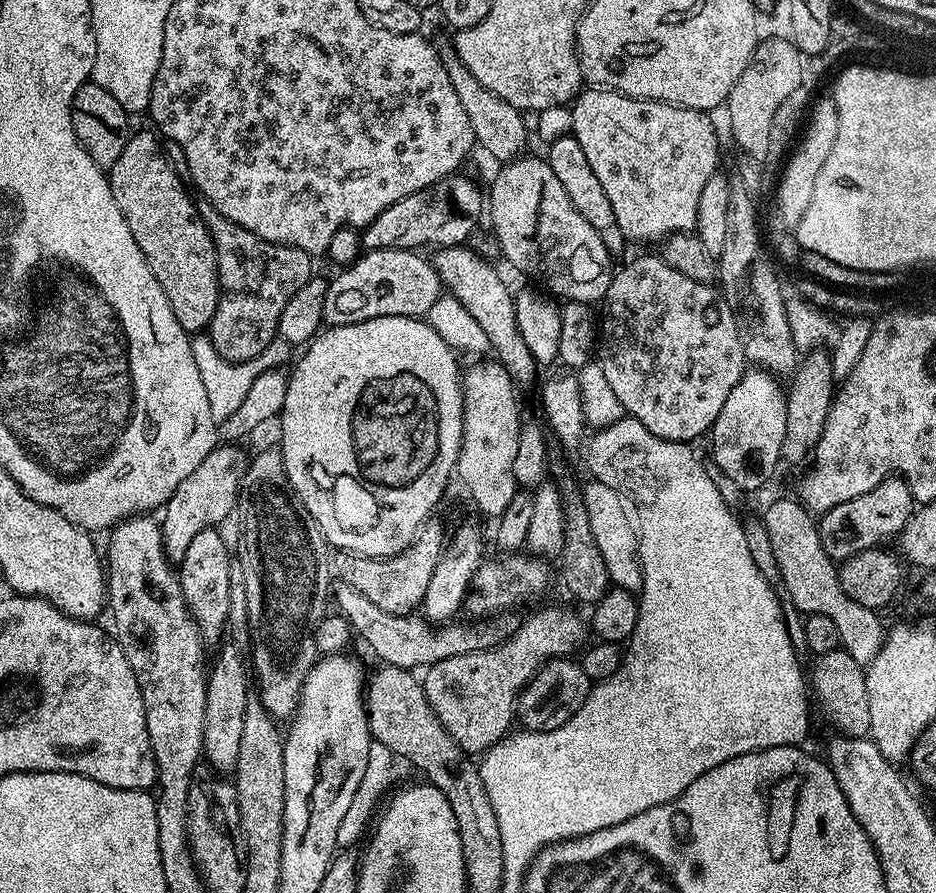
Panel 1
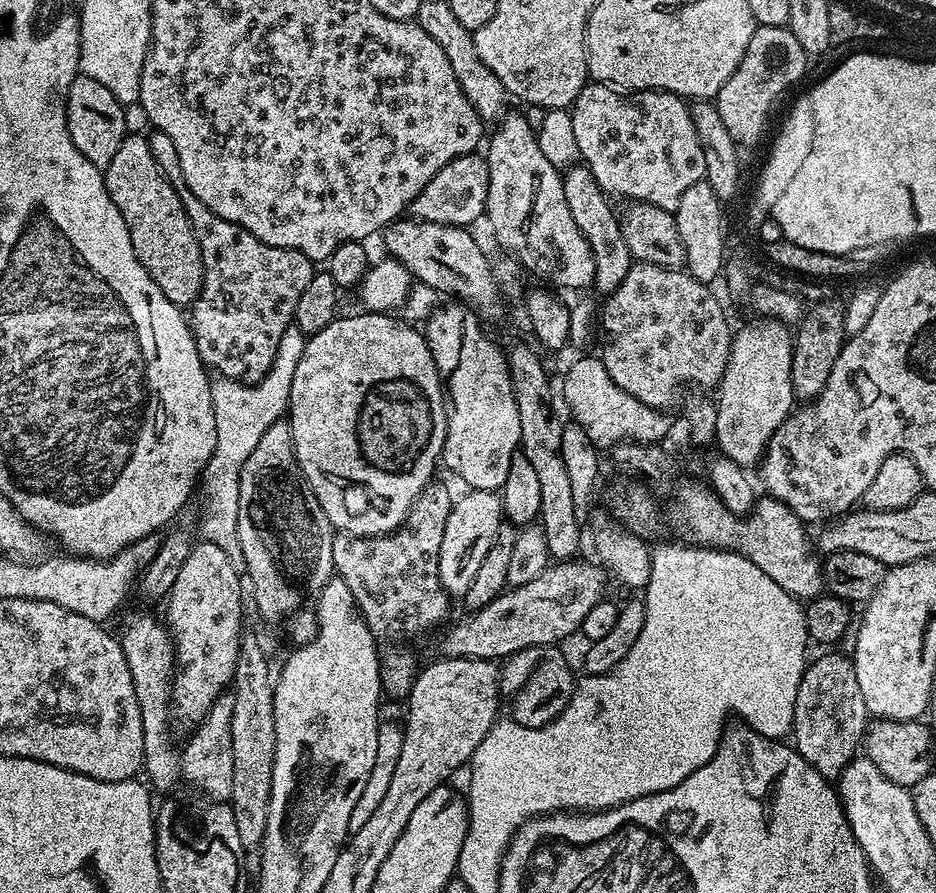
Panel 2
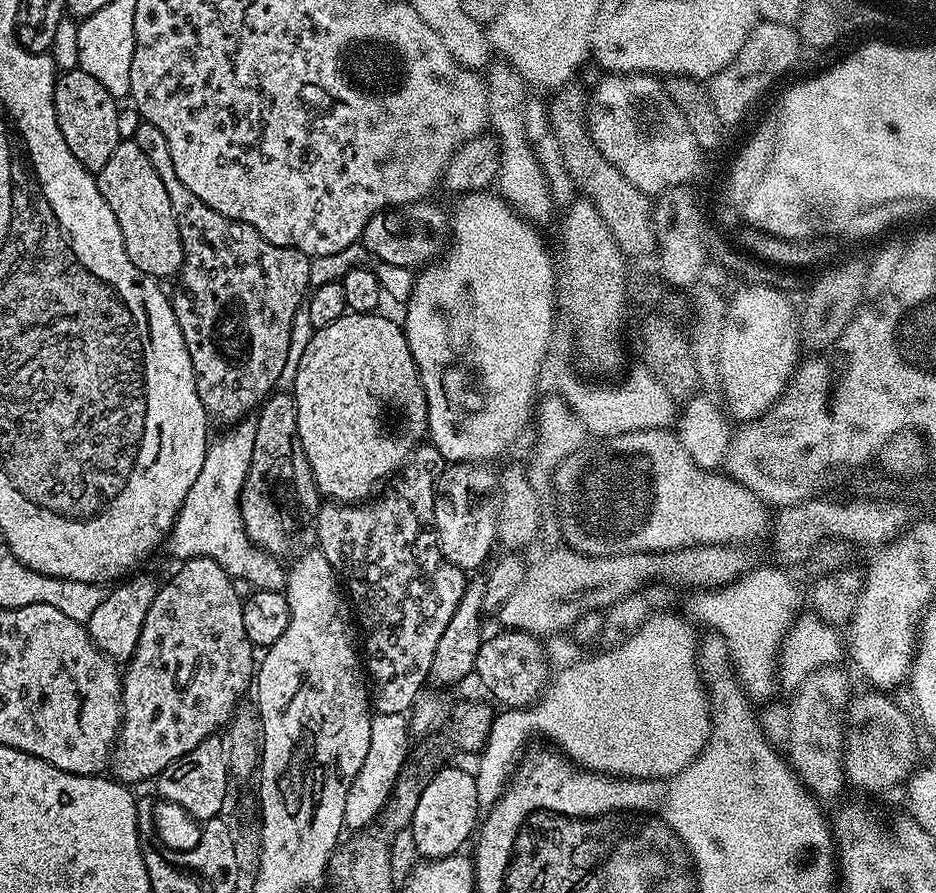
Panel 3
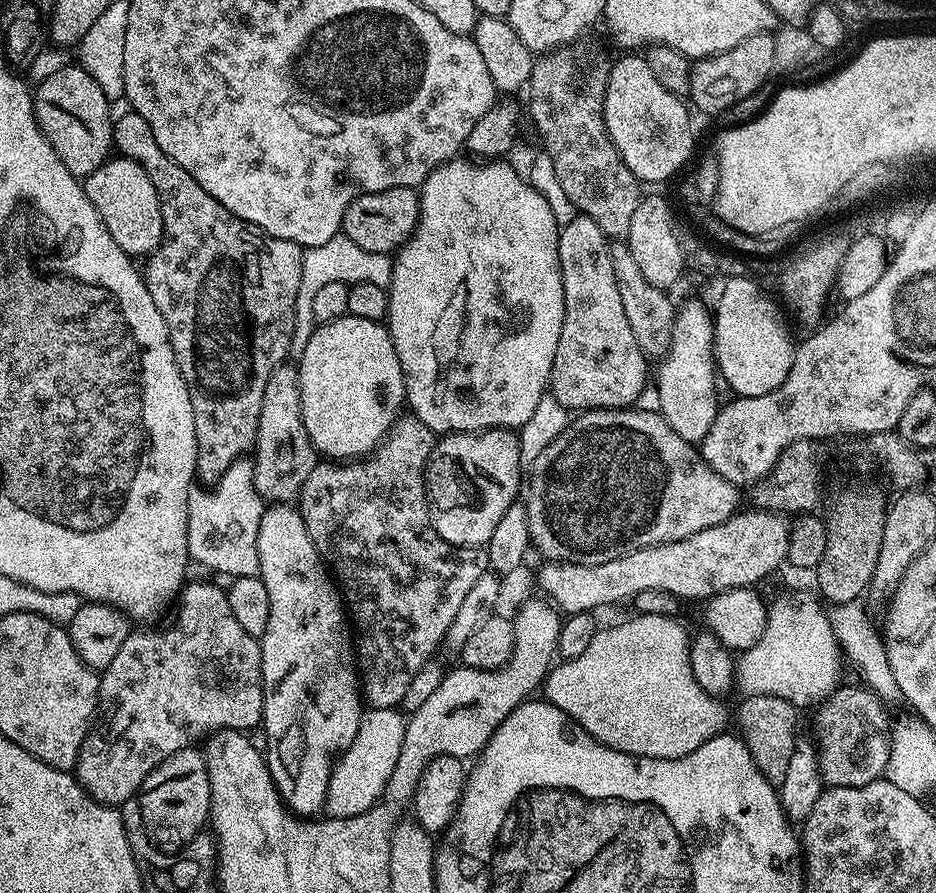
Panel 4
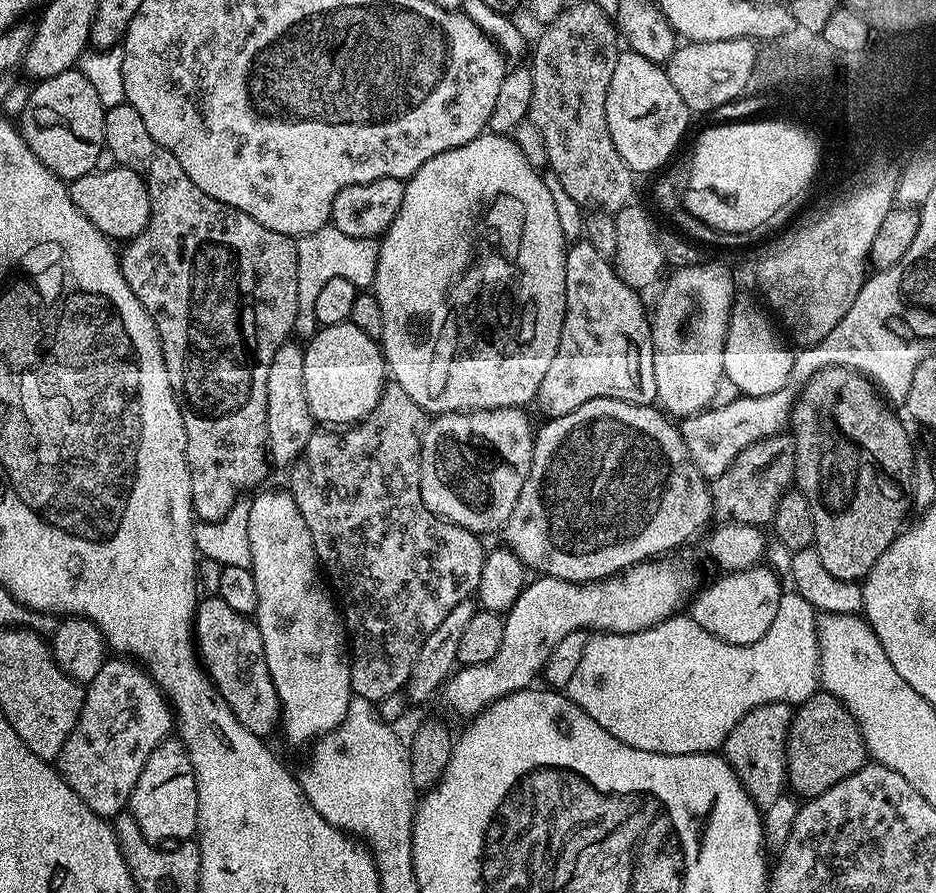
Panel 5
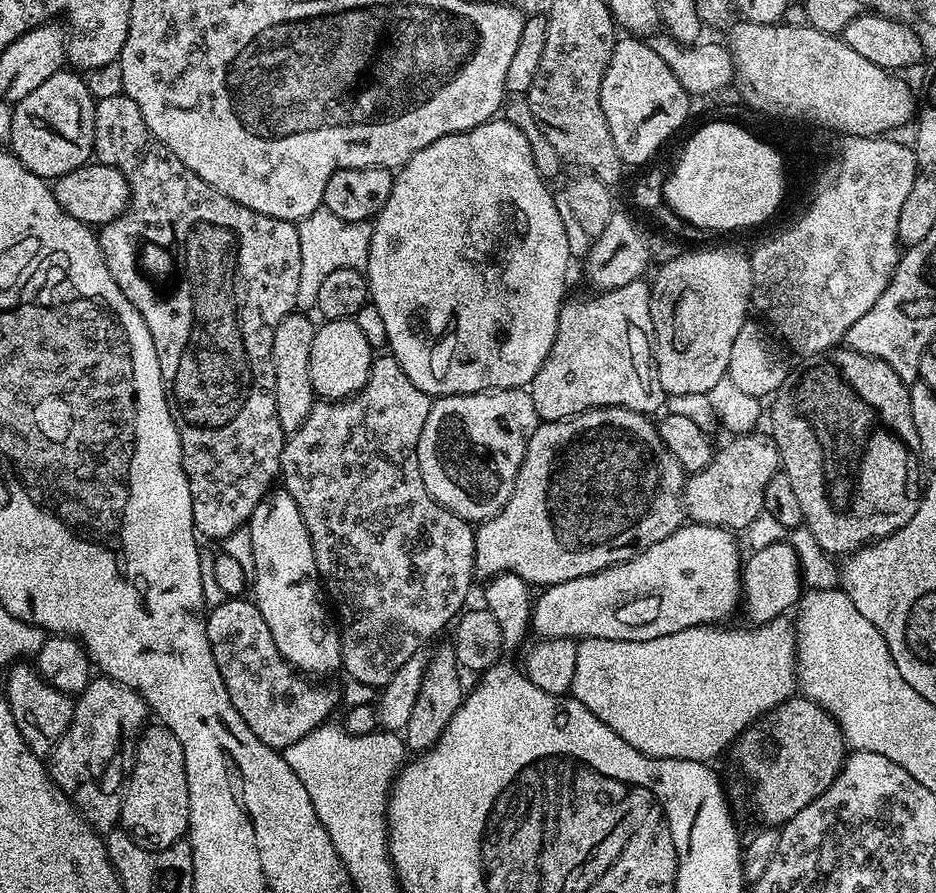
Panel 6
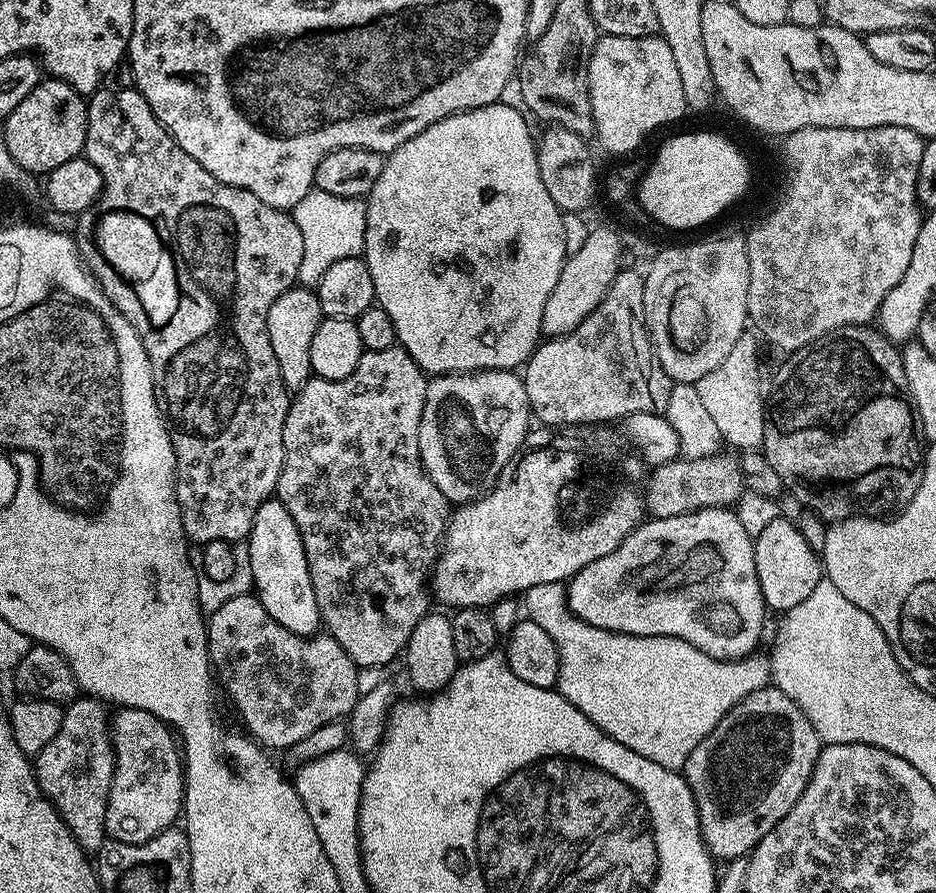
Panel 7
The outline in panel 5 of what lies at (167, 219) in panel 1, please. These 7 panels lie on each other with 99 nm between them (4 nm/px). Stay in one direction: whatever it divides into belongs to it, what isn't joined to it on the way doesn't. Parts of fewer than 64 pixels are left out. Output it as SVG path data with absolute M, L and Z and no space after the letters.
M119 166L111 167L101 167L90 174L82 174L82 178L68 184L68 193L74 206L78 206L78 210L82 210L86 218L90 218L90 222L94 222L94 226L103 236L116 242L119 240L127 242L148 225L148 219L152 213L148 186L144 182L144 177L134 170Z

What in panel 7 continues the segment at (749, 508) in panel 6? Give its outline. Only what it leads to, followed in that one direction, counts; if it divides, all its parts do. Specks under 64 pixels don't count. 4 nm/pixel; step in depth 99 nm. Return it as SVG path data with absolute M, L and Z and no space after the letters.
M717 454L698 460L681 458L661 464L651 473L646 485L646 512L661 520L697 512L703 508L726 508L735 505L746 492L745 472L741 461Z

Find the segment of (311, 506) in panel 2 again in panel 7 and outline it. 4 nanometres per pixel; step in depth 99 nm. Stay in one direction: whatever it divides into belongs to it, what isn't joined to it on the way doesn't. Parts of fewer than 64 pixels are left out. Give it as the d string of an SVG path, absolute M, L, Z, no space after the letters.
M293 286L286 290L286 294L277 298L274 306L270 306L270 314L266 314L270 346L274 350L274 358L278 361L282 382L287 386L289 393L299 392L314 375L310 366L310 342L314 338L314 330L318 330L321 319L320 299L308 286Z

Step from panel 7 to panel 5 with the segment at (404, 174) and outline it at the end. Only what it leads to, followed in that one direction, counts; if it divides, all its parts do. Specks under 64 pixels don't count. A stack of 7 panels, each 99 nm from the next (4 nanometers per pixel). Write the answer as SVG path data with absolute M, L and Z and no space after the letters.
M481 134L466 142L466 146L458 146L454 150L446 150L446 154L430 158L430 162L408 177L402 206L379 241L378 270L370 288L378 298L378 306L382 306L382 334L379 339L382 341L384 363L391 379L429 414L531 405L542 386L542 378L546 378L550 358L554 358L554 350L560 341L562 322L566 318L566 241L562 226L558 226L558 210L554 210L550 190L546 190L541 173L532 169L531 162L512 139L508 134Z

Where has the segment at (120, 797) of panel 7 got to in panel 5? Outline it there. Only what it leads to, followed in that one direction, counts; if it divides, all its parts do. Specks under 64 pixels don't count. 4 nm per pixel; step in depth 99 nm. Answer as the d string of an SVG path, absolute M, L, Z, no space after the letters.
M179 739L165 740L150 754L150 758L146 758L146 766L142 766L142 774L138 774L138 782L132 791L130 811L132 817L138 822L142 835L150 841L184 842L197 835L198 786L196 785L196 775L194 766L190 762L190 754Z

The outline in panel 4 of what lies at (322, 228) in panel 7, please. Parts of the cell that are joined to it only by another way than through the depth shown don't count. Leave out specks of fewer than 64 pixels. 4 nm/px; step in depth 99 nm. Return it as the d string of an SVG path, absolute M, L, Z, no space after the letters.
M346 235L335 236L330 242L324 242L322 246L304 249L302 258L302 282L298 282L298 302L296 303L296 329L292 339L293 357L299 358L302 350L306 350L306 342L310 342L310 334L314 327L311 304L314 302L314 294L322 286L330 282L342 282L349 286L365 280L374 282L374 286L388 288L392 284L392 266L394 260L389 254L374 254L370 250L362 250L362 246L354 246Z

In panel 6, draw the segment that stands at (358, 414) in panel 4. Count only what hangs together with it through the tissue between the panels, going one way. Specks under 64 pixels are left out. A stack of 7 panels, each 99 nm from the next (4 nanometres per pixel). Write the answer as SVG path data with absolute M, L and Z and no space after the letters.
M355 319L324 320L314 334L314 346L310 346L310 382L317 397L325 401L347 400L364 388L372 369L374 350L370 342L358 330Z

